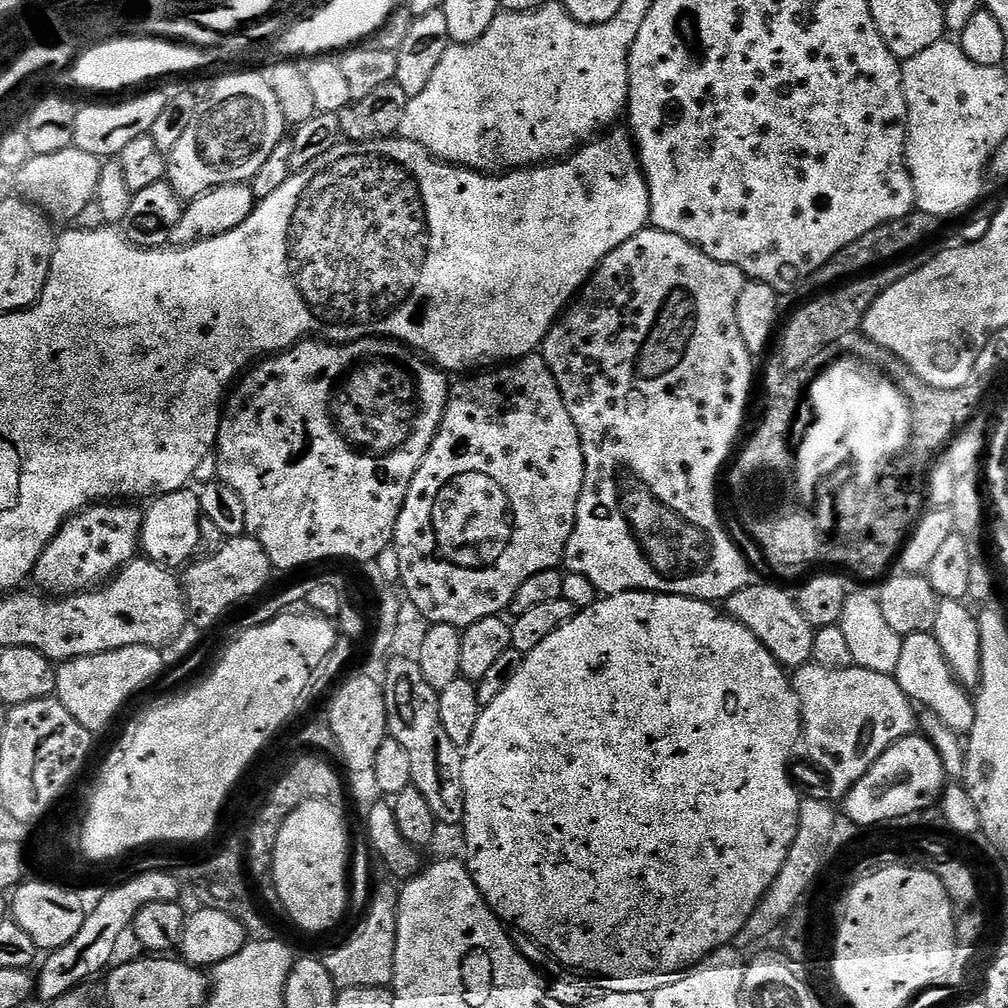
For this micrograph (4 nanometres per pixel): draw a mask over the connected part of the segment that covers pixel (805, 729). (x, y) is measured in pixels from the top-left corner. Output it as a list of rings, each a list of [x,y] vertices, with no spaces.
[[[809,662],[795,669],[790,679],[800,703],[803,747],[808,747],[809,758],[829,776],[828,784],[837,798],[845,797],[892,743],[917,731],[917,709],[902,686],[898,686],[895,675],[878,674],[855,666],[831,668]]]

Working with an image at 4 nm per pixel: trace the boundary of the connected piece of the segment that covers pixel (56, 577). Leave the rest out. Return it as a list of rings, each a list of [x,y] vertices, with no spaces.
[[[97,502],[69,516],[54,534],[52,541],[42,550],[32,567],[31,583],[41,593],[52,598],[71,596],[73,592],[95,590],[112,579],[121,568],[137,559],[140,548],[140,531],[144,525],[144,512],[136,509],[132,502]]]

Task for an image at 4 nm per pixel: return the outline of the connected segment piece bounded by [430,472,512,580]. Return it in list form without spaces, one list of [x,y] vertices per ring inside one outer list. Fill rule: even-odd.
[[[458,472],[456,476],[448,478],[438,490],[436,490],[436,496],[434,496],[434,502],[432,502],[432,510],[430,510],[430,528],[436,528],[434,530],[434,556],[438,556],[440,562],[448,564],[452,570],[456,568],[456,576],[460,578],[462,576],[462,568],[468,570],[468,572],[474,572],[476,574],[476,580],[478,580],[478,564],[482,562],[504,562],[504,552],[498,548],[498,546],[488,546],[488,540],[486,538],[510,538],[510,530],[512,530],[512,520],[508,518],[508,512],[506,512],[506,504],[504,504],[504,496],[502,492],[496,494],[496,500],[494,500],[494,506],[498,504],[500,508],[500,524],[504,524],[504,528],[494,528],[496,522],[490,522],[492,530],[500,534],[482,534],[482,538],[474,538],[474,532],[470,530],[470,520],[478,520],[478,518],[472,518],[472,510],[470,510],[470,500],[476,500],[474,498],[474,474],[472,472]],[[502,530],[508,530],[508,534],[502,534]]]

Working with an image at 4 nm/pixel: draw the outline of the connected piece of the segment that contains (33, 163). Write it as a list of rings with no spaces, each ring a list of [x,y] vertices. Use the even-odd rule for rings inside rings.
[[[75,146],[58,154],[32,156],[16,173],[16,187],[19,195],[27,203],[36,205],[53,221],[75,221],[86,210],[86,206],[96,200],[96,187],[102,167],[101,157],[86,154]]]

